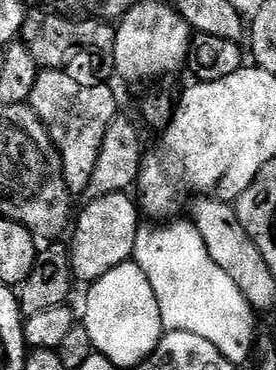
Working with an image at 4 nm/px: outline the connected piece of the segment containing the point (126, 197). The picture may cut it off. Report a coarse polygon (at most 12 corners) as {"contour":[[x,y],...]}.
{"contour":[[130,193],[91,198],[74,219],[83,284],[132,261],[141,210]]}

